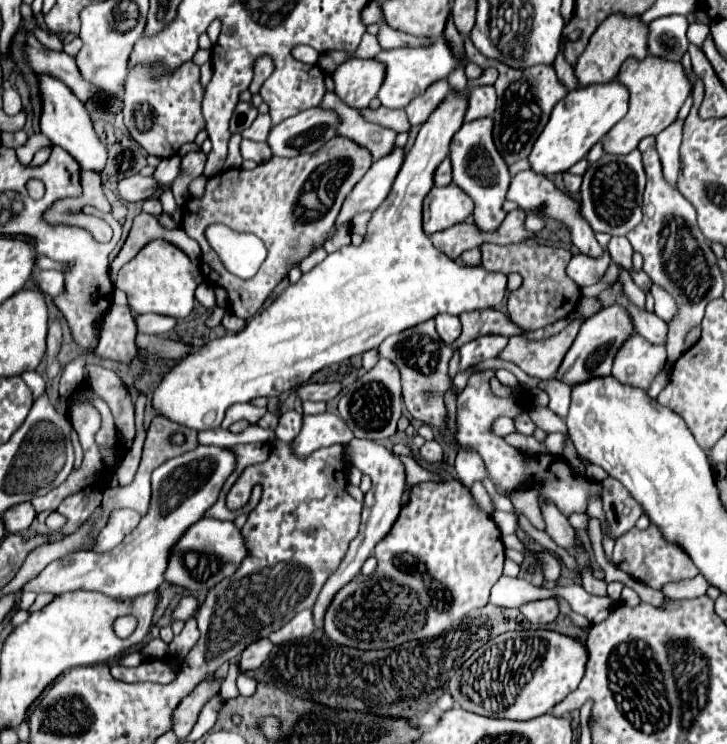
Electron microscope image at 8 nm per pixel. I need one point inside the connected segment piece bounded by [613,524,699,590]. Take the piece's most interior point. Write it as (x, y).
(645, 555)

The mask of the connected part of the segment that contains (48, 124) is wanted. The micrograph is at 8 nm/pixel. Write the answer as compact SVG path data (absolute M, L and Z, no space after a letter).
M39 76L41 82L41 96L43 96L43 114L41 114L41 132L53 140L53 144L65 148L81 166L81 170L95 170L101 172L107 164L107 148L99 140L93 122L89 118L89 112L85 110L85 104L69 92L59 80L53 80L51 76Z

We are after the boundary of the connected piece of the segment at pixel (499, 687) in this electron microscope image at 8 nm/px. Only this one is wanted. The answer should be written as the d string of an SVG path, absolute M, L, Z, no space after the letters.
M551 630L505 632L479 650L453 674L449 692L461 708L493 718L533 720L567 698L585 674L587 648L569 636Z

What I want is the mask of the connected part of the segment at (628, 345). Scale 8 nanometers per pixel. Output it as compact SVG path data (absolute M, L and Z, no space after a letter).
M633 332L619 348L611 374L621 384L647 390L651 380L663 370L665 360L665 346L651 344L637 332Z

